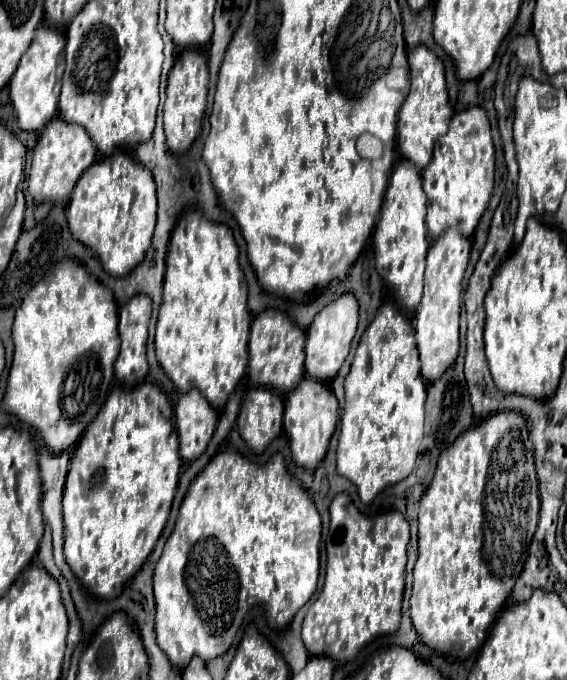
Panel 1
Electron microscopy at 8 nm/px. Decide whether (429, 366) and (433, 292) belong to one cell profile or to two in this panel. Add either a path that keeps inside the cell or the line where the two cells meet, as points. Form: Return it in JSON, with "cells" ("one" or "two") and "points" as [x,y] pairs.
{"cells":"one","points":[[427,350]]}

